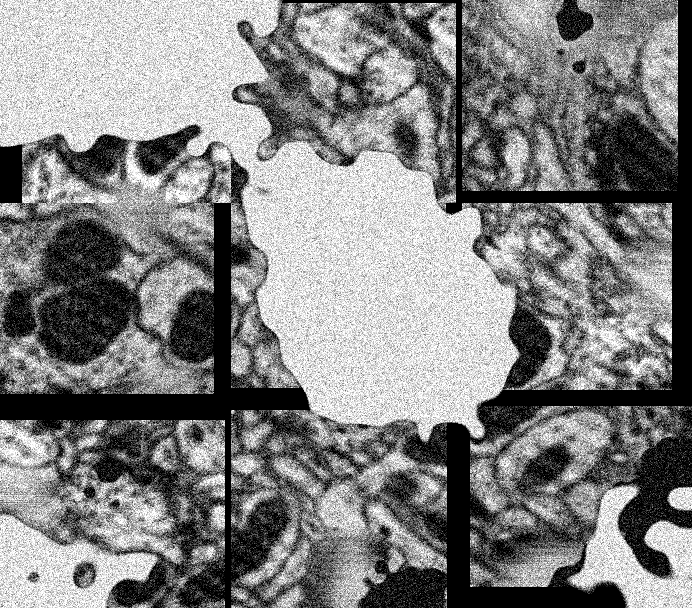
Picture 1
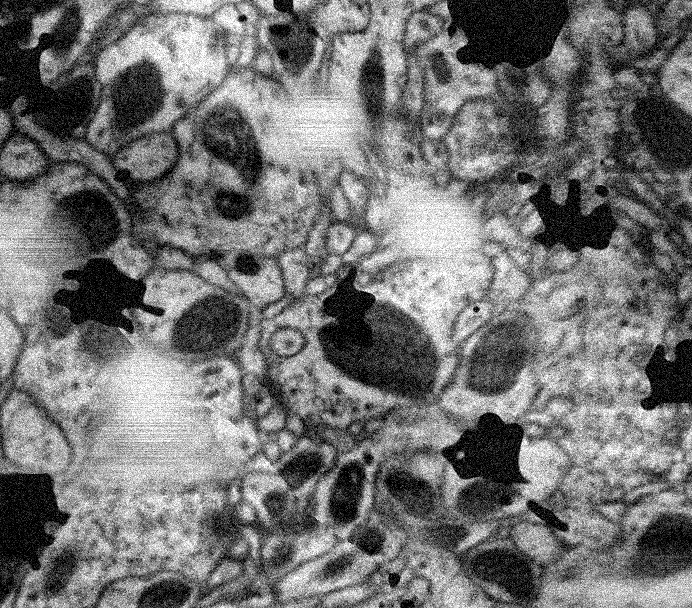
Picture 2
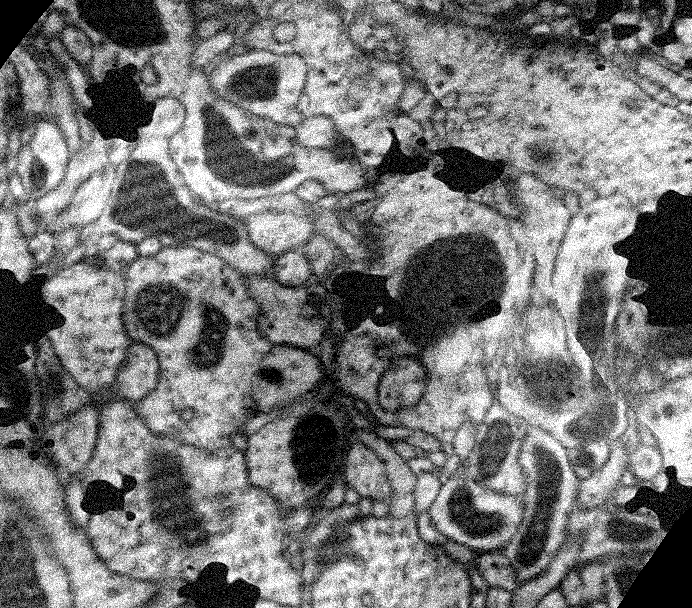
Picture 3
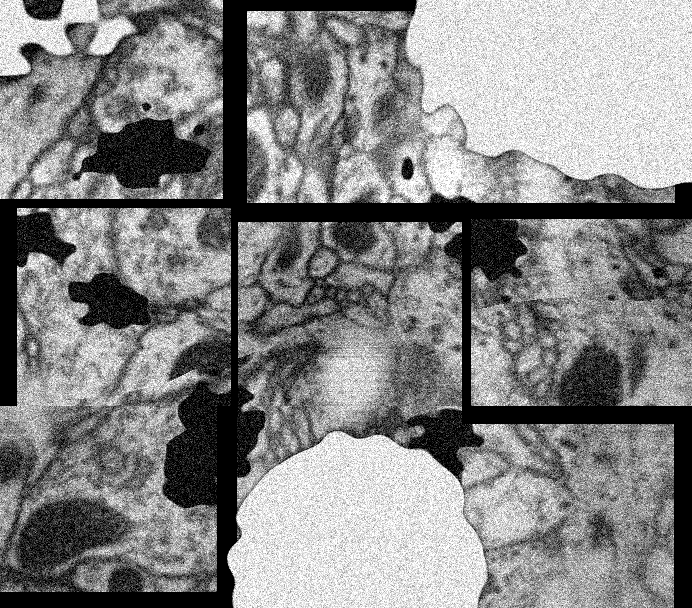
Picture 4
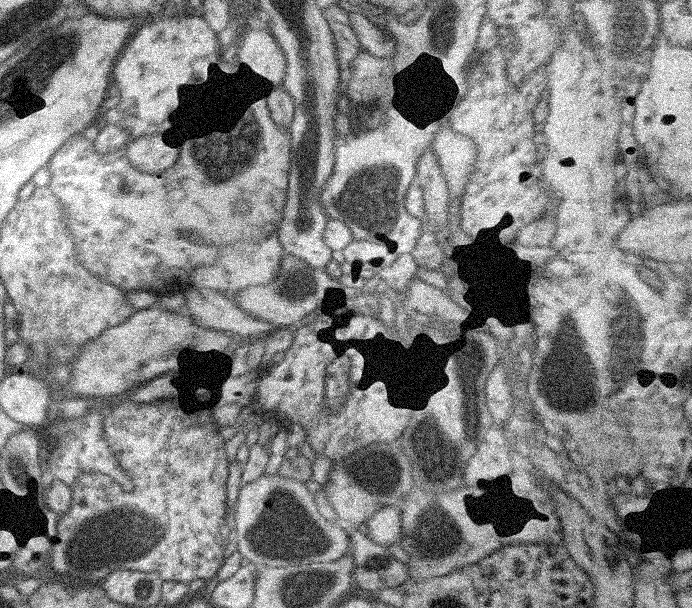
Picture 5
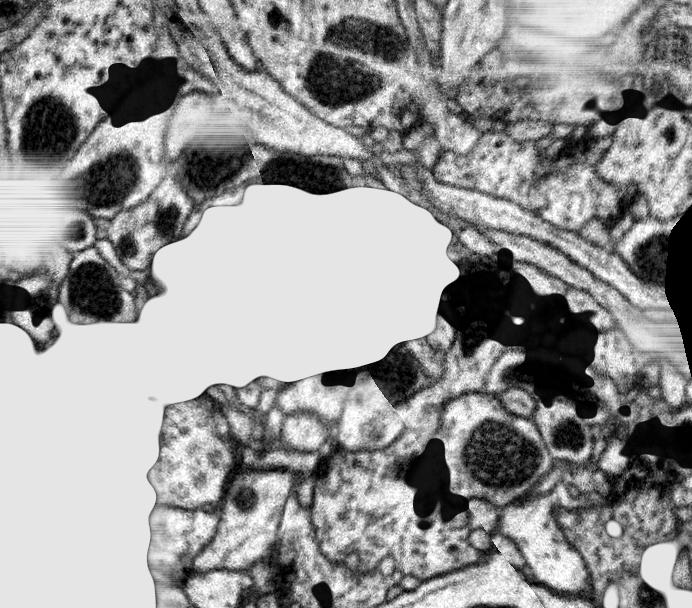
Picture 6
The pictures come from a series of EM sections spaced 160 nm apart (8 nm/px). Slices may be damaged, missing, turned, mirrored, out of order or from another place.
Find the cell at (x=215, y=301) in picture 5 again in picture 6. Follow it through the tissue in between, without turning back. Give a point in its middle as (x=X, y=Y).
(x=303, y=431)

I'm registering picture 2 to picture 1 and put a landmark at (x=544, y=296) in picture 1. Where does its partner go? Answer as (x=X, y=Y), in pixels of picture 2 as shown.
(x=549, y=290)

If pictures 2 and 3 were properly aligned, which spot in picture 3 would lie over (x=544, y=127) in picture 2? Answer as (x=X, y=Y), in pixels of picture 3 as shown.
(x=373, y=60)

